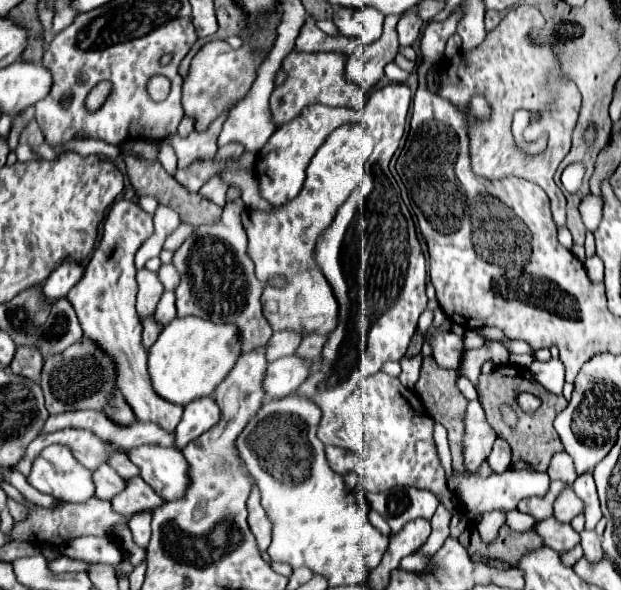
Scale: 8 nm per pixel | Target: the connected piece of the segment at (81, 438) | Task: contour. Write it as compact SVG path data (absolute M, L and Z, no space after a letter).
M62 429L56 433L48 433L48 435L40 435L36 437L28 447L24 457L20 459L20 463L16 465L16 469L26 475L30 473L30 467L34 463L34 459L38 457L38 451L42 451L48 445L54 443L62 443L66 447L72 449L74 457L78 457L80 463L84 463L88 469L98 469L100 465L108 463L112 453L128 453L122 447L114 447L112 443L106 443L102 439L98 439L92 431L82 431L82 429Z

